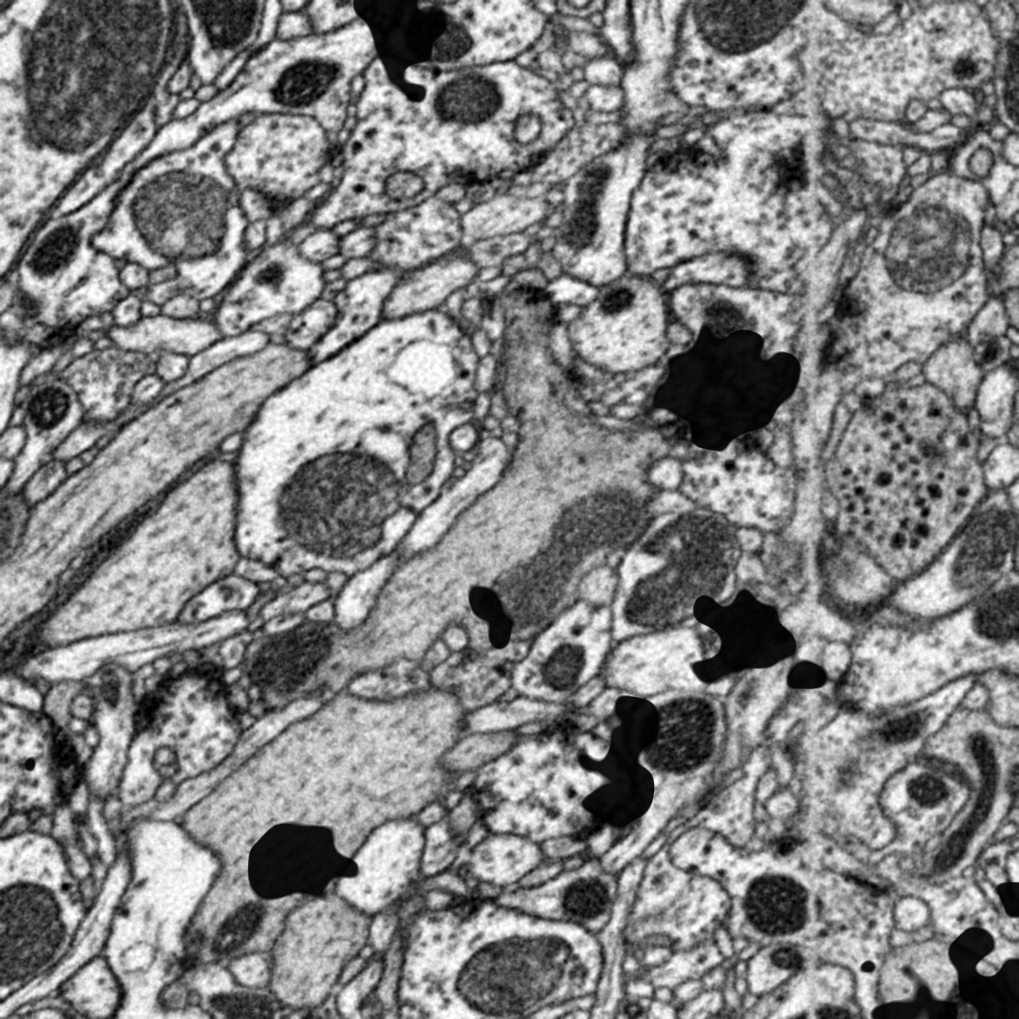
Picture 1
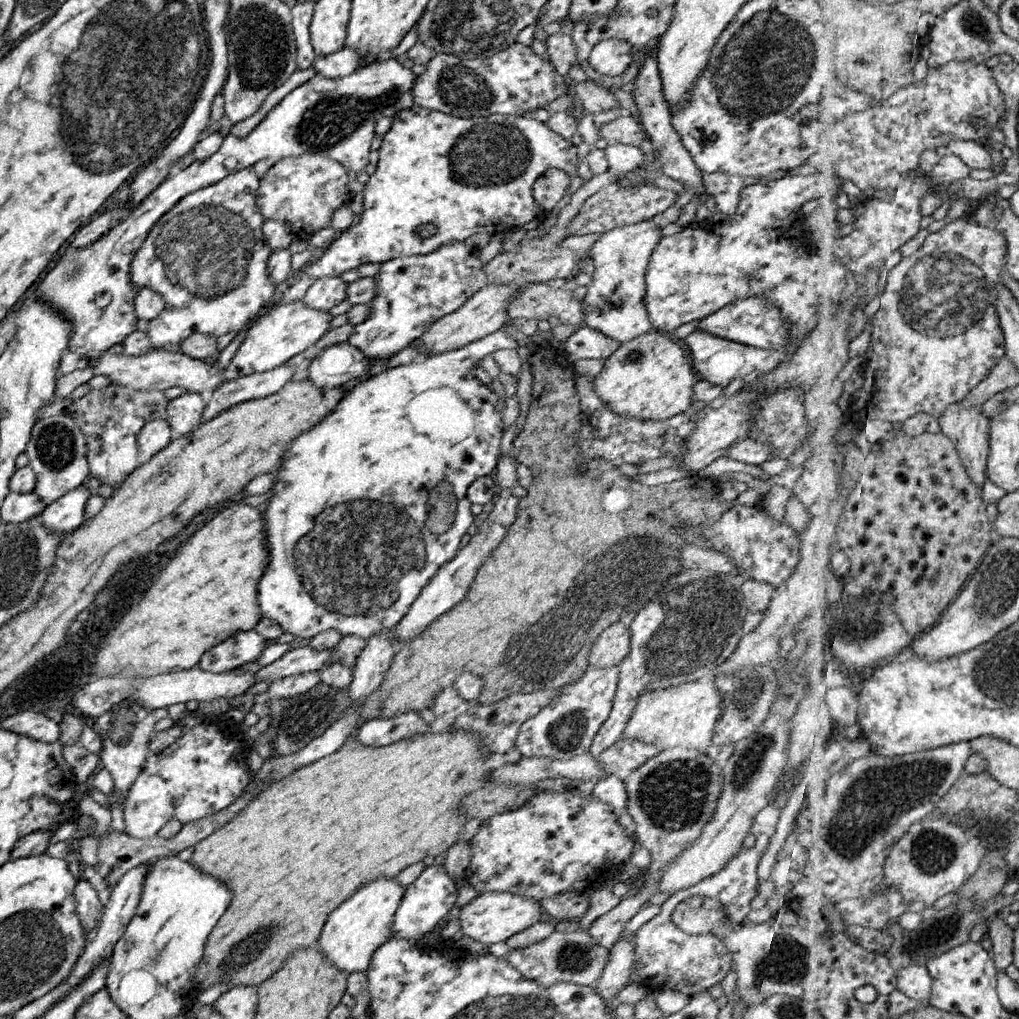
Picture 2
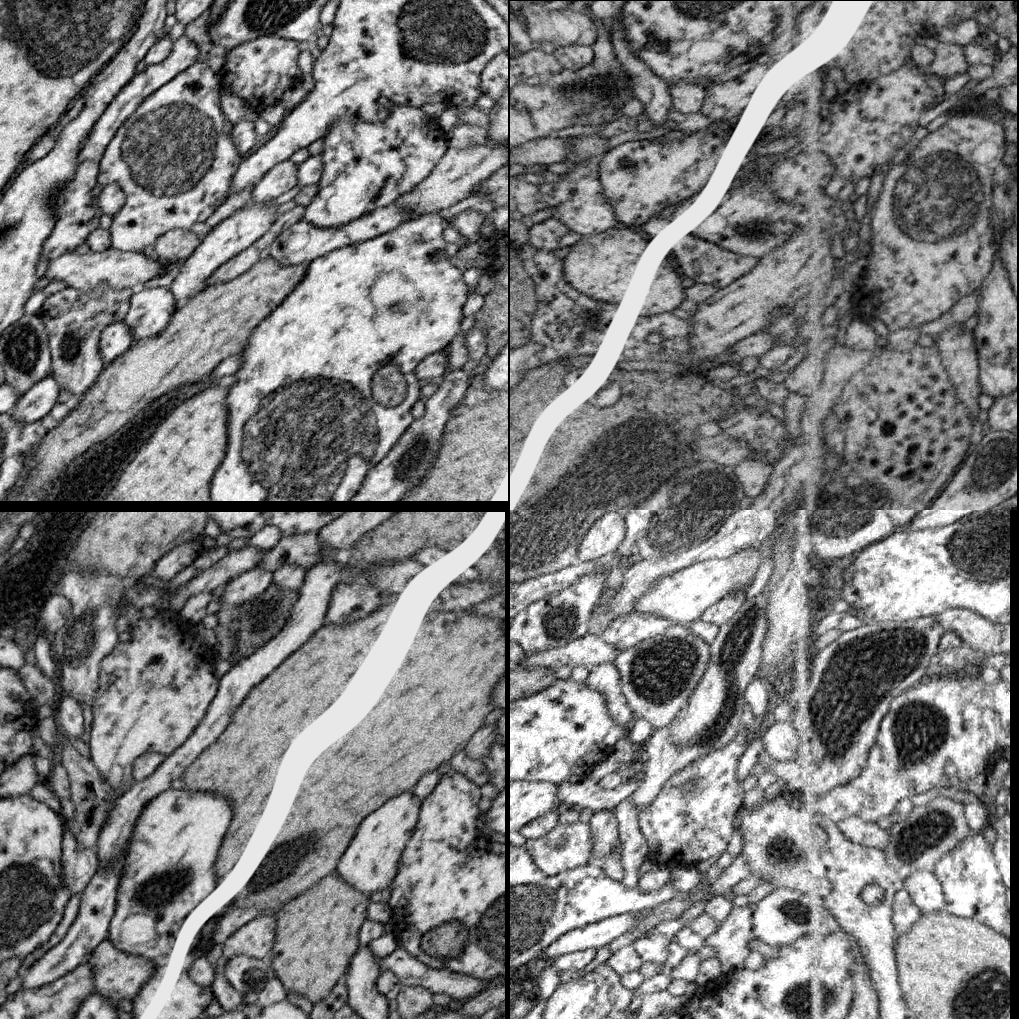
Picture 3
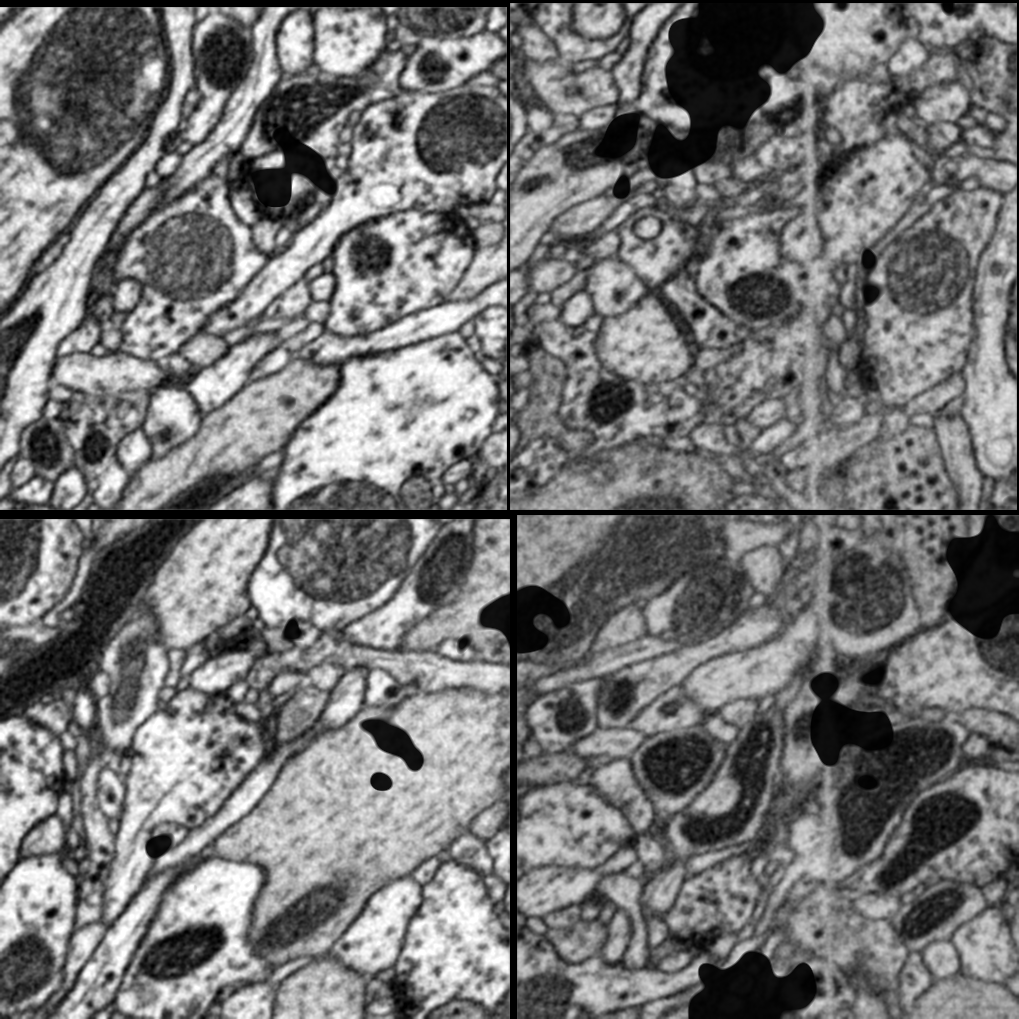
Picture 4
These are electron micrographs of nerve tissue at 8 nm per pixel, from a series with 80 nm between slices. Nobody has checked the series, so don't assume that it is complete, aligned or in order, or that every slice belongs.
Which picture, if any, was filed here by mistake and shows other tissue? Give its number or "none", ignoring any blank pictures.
none

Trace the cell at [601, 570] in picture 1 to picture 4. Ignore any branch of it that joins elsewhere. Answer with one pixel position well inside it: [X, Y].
[628, 623]

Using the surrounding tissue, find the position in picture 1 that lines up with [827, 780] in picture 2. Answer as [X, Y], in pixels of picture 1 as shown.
[822, 728]

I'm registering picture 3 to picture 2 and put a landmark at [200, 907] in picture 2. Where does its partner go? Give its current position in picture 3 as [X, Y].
[194, 836]

